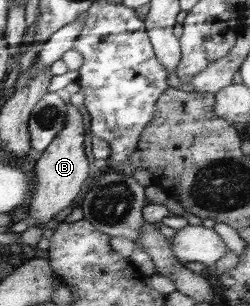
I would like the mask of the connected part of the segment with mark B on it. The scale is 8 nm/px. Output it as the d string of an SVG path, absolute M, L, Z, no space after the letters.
M68 102L66 118L63 131L56 135L55 141L47 150L44 150L36 162L36 188L32 193L30 211L28 211L29 219L34 219L36 224L46 224L52 220L54 214L68 208L72 204L72 200L80 194L80 190L86 184L88 174L90 174L90 166L88 166L90 162L84 152L86 126L84 126L80 110L70 102Z

